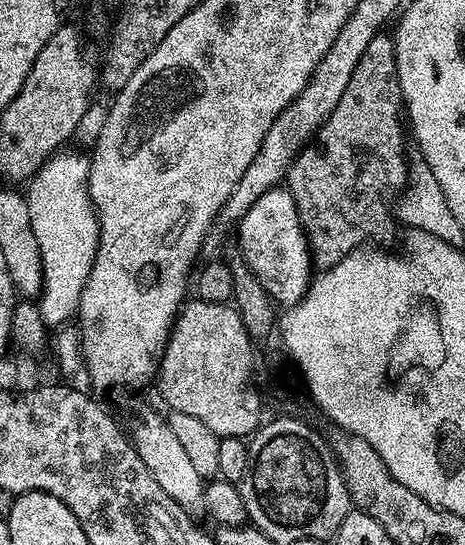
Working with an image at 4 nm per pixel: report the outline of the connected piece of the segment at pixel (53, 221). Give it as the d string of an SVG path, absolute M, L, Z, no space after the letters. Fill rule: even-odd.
M60 150L55 153L50 159L44 161L43 165L39 168L38 172L35 173L34 176L31 177L29 181L29 187L31 189L26 189L25 195L27 197L27 205L29 206L29 218L33 222L33 234L37 234L37 246L41 246L41 262L43 263L43 291L41 295L38 297L37 303L39 305L39 309L41 310L41 314L43 315L43 319L48 322L54 322L54 320L63 320L59 322L67 322L70 318L72 319L73 313L76 311L78 302L79 302L79 292L83 289L83 283L87 281L87 275L89 274L89 270L93 266L93 258L97 254L97 246L93 246L93 238L89 236L89 240L87 240L87 232L99 232L99 228L93 228L93 222L91 224L85 224L85 220L79 220L79 236L77 236L77 214L79 214L79 218L93 218L94 216L85 216L87 214L87 208L90 206L91 202L85 202L85 189L87 189L87 179L89 178L89 166L91 165L90 159L86 155L83 156L79 152L67 152L68 150Z

